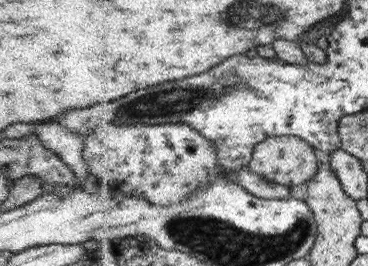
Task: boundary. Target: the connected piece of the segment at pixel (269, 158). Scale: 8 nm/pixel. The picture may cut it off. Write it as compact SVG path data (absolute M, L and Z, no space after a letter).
M272 136L256 147L250 169L254 170L270 181L278 184L296 186L296 184L308 184L318 174L322 162L322 153L308 140L300 136Z

